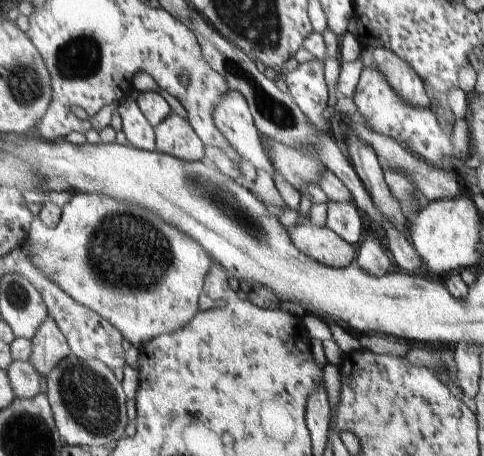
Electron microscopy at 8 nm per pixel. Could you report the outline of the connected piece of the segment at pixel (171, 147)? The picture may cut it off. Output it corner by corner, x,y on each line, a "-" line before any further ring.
172,113
155,127
157,151
164,152
186,161
206,161
202,137
189,120

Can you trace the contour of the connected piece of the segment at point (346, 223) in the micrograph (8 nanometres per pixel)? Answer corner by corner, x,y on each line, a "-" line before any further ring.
328,202
327,227
337,232
349,244
363,240
363,218
360,209
350,202

